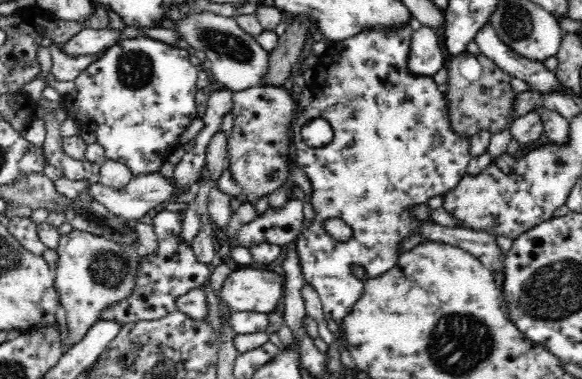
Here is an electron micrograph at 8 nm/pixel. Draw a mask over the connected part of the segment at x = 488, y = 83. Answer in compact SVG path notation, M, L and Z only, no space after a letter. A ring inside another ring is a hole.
M467 51L449 59L447 71L449 72L449 83L444 89L445 96L449 98L449 118L451 118L453 131L471 137L483 128L487 128L489 132L493 133L503 127L510 127L513 120L509 119L509 113L511 113L511 102L515 96L508 82L512 75L501 71L485 55L474 56ZM467 59L475 59L481 67L481 75L475 81L467 79L461 69L462 62Z

